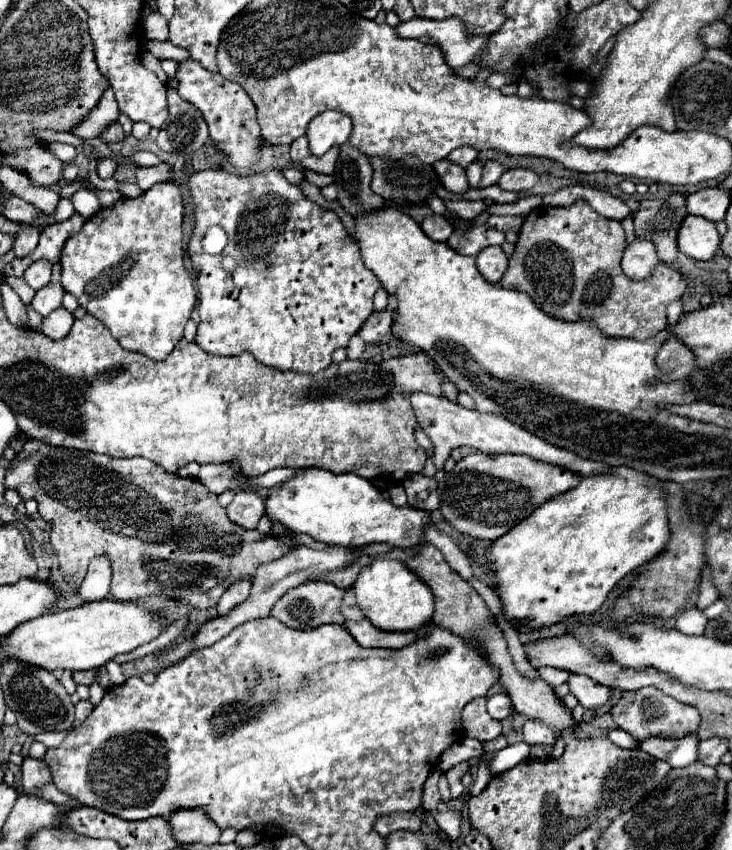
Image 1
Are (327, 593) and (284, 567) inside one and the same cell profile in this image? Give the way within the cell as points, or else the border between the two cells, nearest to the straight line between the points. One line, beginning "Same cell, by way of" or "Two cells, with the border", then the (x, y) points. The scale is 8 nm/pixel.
Two cells, with the border (270, 616), (270, 611), (276, 604), (276, 601), (279, 601), (280, 597), (283, 597), (288, 591), (298, 588), (303, 584), (323, 580)

